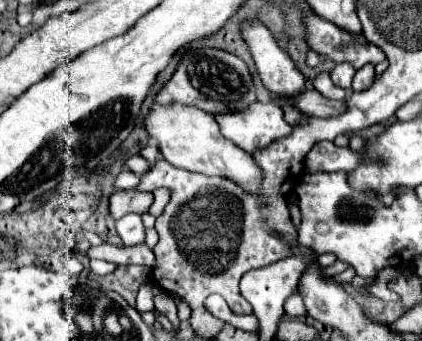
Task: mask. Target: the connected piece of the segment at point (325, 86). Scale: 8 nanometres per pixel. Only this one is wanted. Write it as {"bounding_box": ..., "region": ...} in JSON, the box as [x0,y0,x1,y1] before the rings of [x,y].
{"bounding_box":[313,73,347,99],"region":[[[321,73],[315,81],[313,81],[313,85],[315,85],[315,89],[323,95],[323,97],[327,97],[327,99],[345,99],[345,95],[347,95],[347,91],[343,91],[341,87],[337,87],[335,83],[331,83],[331,77],[329,77],[329,73]]]}

